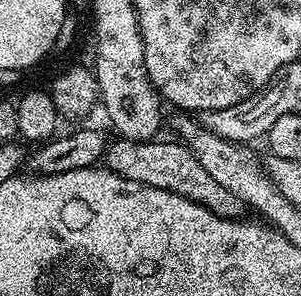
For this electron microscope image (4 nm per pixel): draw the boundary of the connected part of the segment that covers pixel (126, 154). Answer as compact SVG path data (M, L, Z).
M119 137L117 141L111 141L107 145L104 155L105 169L111 170L113 174L119 174L120 177L136 183L144 183L148 187L184 196L185 199L190 199L224 218L239 217L241 210L244 210L243 202L205 171L200 160L196 160L195 154L185 143L176 140L134 142L123 137Z

